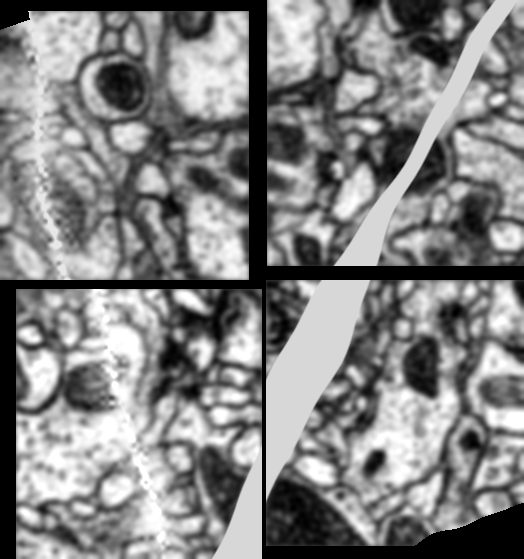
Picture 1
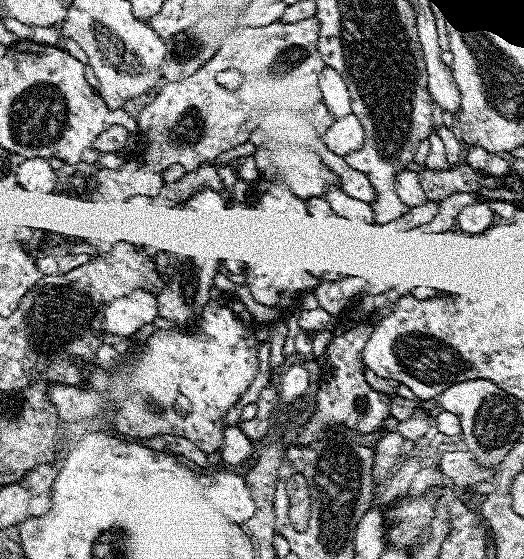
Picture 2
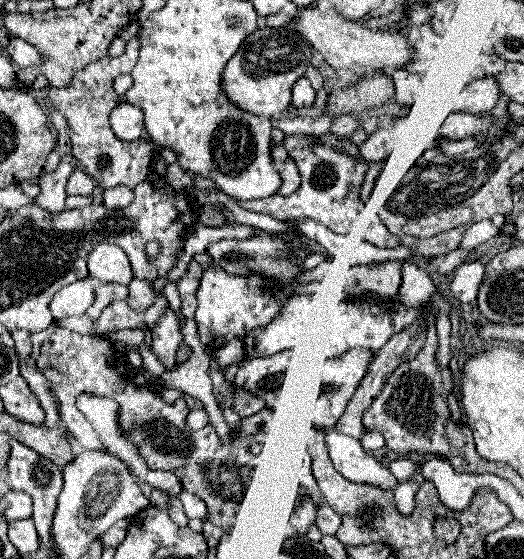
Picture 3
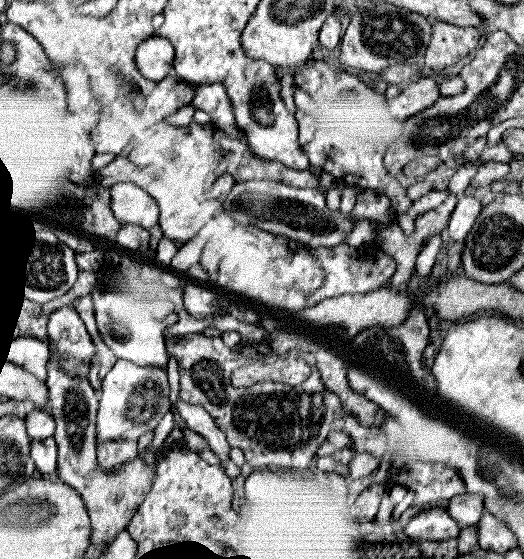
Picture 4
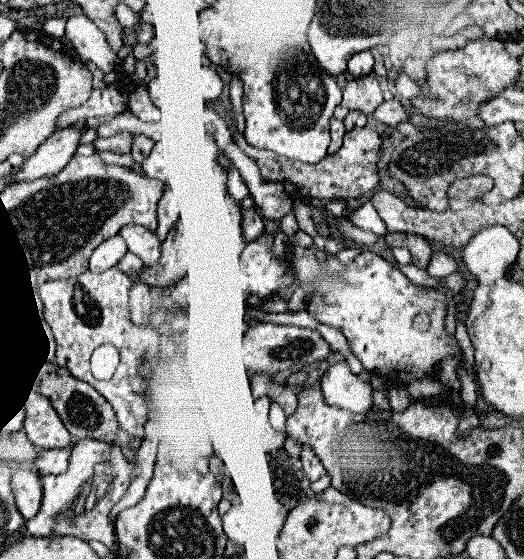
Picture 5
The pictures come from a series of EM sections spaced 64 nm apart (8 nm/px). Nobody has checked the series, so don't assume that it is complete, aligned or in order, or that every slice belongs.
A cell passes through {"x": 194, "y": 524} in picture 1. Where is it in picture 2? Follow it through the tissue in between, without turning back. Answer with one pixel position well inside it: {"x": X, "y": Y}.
{"x": 452, "y": 147}

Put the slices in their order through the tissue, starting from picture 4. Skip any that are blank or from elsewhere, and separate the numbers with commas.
4, 3, 1, 2, 5

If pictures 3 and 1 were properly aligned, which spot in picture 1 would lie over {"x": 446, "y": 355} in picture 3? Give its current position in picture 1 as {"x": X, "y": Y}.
{"x": 198, "y": 134}

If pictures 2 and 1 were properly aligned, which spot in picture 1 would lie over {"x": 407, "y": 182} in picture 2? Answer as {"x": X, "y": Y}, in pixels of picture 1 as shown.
{"x": 183, "y": 456}

